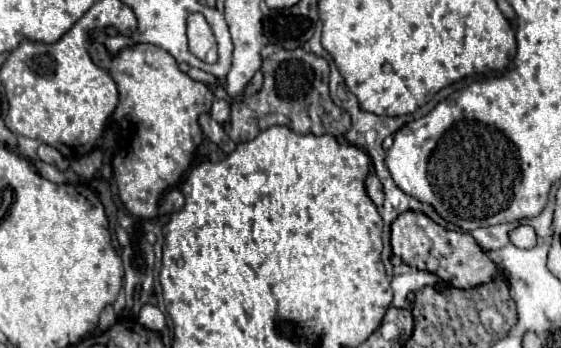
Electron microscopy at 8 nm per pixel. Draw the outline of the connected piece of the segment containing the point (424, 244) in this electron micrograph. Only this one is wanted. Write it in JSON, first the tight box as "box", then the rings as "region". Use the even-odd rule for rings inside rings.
{"box":[392,211,496,289],"region":[[[406,211],[392,223],[392,249],[394,255],[398,255],[400,259],[404,255],[406,265],[416,267],[420,271],[430,271],[438,275],[442,281],[450,283],[452,287],[470,289],[488,283],[496,277],[496,265],[476,245],[470,233],[446,231],[422,213]]]}

